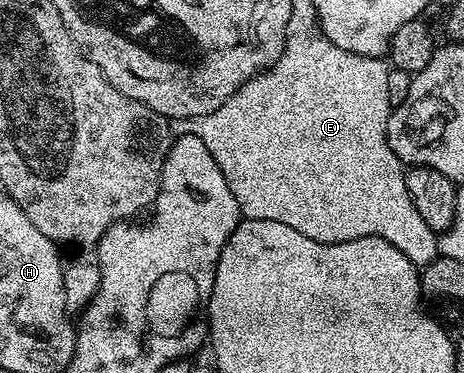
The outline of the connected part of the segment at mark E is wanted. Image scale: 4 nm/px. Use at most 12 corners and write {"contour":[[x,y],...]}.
{"contour":[[289,16],[282,56],[204,117],[242,219],[439,232],[388,145],[389,62]]}

